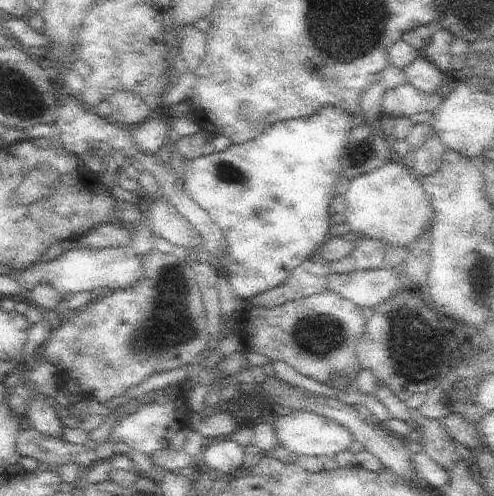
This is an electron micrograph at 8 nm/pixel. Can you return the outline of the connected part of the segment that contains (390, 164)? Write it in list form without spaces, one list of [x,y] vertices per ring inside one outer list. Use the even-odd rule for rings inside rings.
[[[394,157],[379,169],[357,176],[349,182],[344,194],[346,209],[344,223],[349,225],[352,237],[372,237],[388,245],[408,247],[425,233],[430,233],[436,213],[419,176],[407,160]]]

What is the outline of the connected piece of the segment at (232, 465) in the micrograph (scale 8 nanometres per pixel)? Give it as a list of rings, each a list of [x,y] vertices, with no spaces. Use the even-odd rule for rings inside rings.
[[[228,436],[220,442],[213,442],[201,454],[199,460],[213,476],[233,476],[244,464],[244,447]]]

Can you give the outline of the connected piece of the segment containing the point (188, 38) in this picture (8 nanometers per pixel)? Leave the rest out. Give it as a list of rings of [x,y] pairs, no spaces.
[[[180,25],[177,34],[177,48],[188,65],[188,71],[194,72],[207,55],[205,33],[195,25]]]

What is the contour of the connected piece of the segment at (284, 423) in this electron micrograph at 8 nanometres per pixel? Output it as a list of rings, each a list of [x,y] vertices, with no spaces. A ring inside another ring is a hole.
[[[294,410],[286,416],[276,416],[276,421],[272,428],[276,429],[276,435],[280,446],[295,452],[297,455],[312,455],[321,458],[333,458],[339,452],[351,449],[353,437],[352,431],[342,423],[336,422],[324,415],[313,413],[312,411]]]

